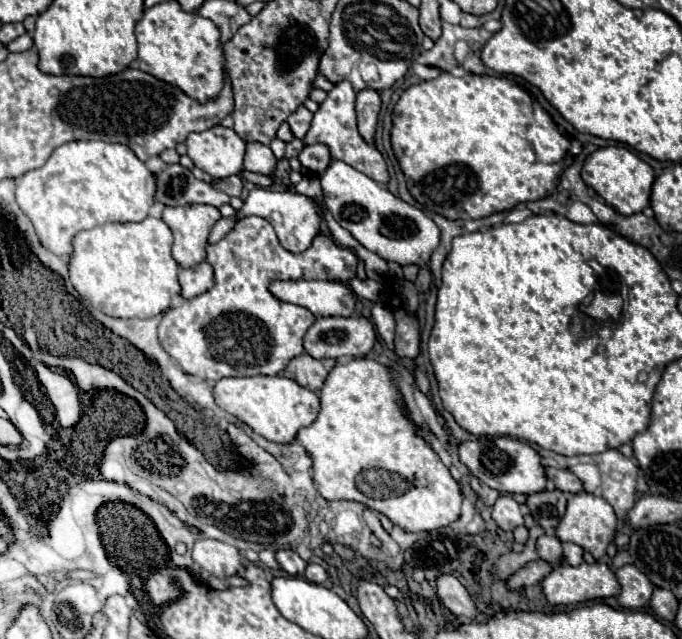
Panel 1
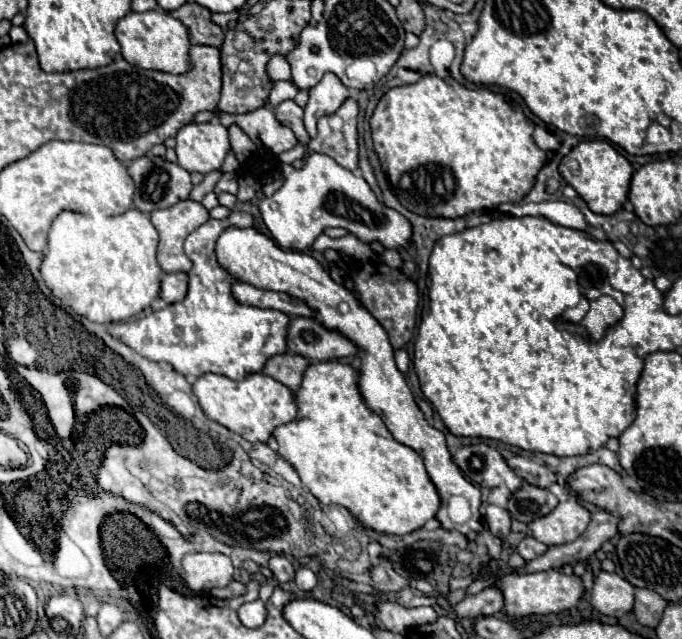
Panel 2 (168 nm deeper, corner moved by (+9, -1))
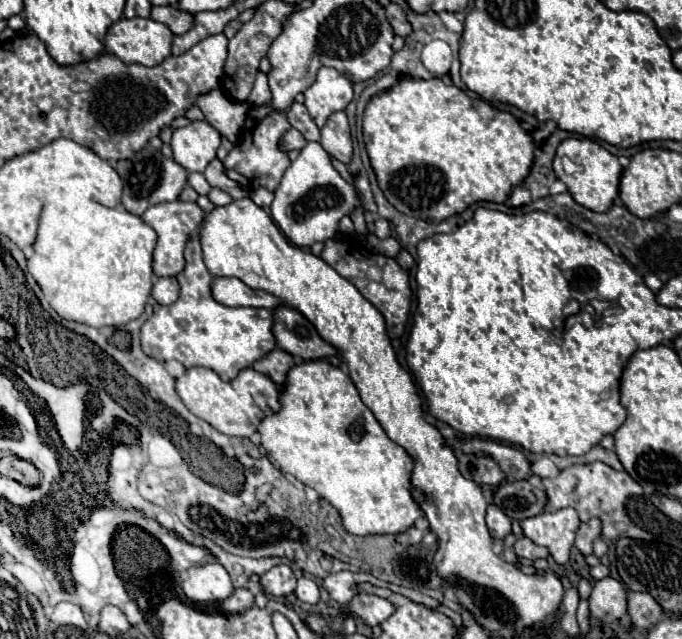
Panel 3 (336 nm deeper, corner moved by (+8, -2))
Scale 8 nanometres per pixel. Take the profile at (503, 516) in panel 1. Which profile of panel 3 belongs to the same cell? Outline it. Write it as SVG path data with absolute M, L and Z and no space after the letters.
M489 505L487 509L487 527L491 537L495 539L503 539L505 535L511 533L511 521L505 513L501 513L501 509L497 509L495 505Z

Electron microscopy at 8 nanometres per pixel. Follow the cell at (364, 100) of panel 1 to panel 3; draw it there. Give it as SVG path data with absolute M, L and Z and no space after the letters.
M343 111L333 113L327 121L327 125L321 129L321 145L335 159L339 159L343 163L351 161L351 155L353 155L351 133L349 133L347 115Z

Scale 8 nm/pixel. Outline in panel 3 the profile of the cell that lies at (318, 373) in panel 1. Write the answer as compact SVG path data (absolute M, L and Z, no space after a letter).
M273 349L273 351L269 351L263 359L259 359L259 361L255 361L253 363L253 367L259 371L259 373L263 373L263 375L267 375L273 383L277 383L277 385L283 385L283 381L285 381L285 373L289 371L289 367L291 367L293 363L291 363L291 355L289 353L285 353L283 349Z

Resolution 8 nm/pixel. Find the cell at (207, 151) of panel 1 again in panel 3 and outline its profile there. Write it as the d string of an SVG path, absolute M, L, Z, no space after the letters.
M191 121L173 131L173 159L187 171L203 173L209 161L215 159L221 135L207 121Z

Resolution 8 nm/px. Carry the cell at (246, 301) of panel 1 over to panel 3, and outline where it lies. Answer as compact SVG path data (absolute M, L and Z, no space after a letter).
M193 235L187 241L185 247L185 269L177 275L179 281L179 299L167 307L159 307L141 327L141 347L143 351L157 359L157 361L169 361L175 359L179 363L183 363L185 369L189 367L207 367L213 369L223 381L231 381L241 369L251 367L255 361L259 361L261 357L265 357L265 353L269 353L275 347L273 341L273 313L269 309L255 309L255 307L225 307L221 303L217 303L211 297L211 283L213 277L207 271L203 257L201 257L201 243L199 237Z

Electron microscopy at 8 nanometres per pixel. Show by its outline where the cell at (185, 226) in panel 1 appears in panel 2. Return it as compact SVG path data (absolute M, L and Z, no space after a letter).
M182 200L170 208L154 210L150 220L160 234L158 264L164 272L188 272L192 262L184 254L184 240L208 220L208 210L194 200Z

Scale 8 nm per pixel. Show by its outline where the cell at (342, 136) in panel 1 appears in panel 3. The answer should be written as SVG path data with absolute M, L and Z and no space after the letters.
M321 67L315 83L305 91L305 107L319 127L325 125L331 113L343 111L351 99L351 81L331 67Z

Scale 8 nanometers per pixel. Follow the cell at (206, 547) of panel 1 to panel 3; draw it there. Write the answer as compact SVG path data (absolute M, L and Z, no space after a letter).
M219 563L189 569L181 587L193 603L223 601L233 593L231 577Z

